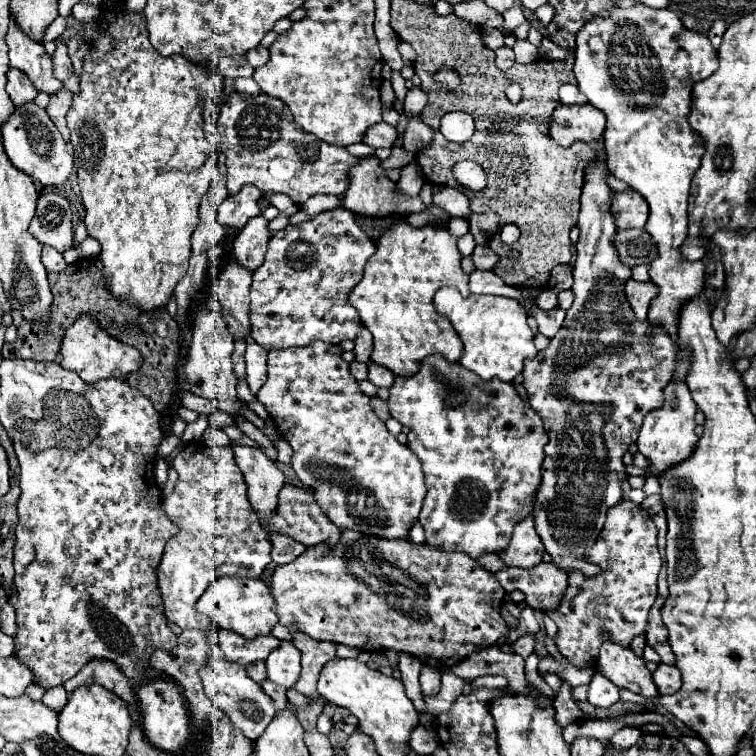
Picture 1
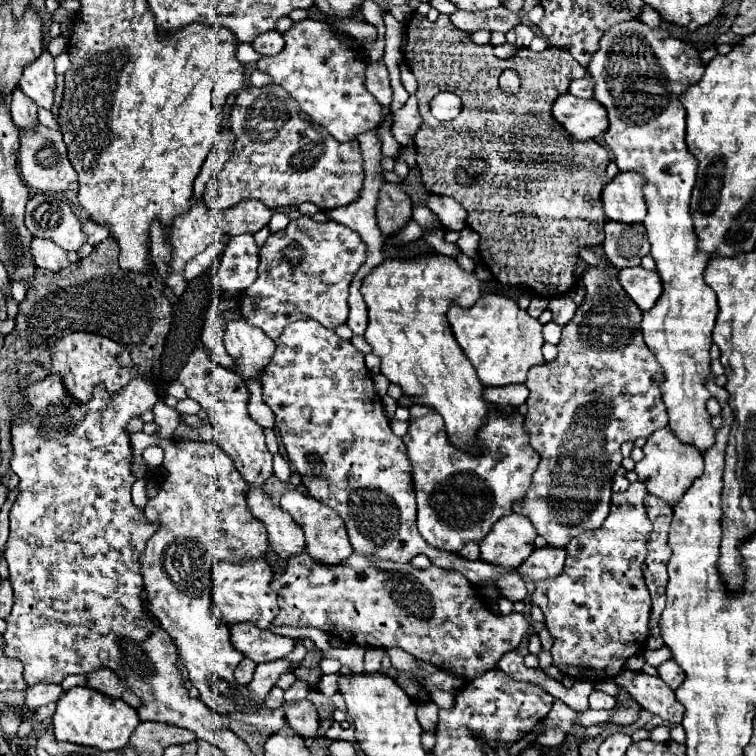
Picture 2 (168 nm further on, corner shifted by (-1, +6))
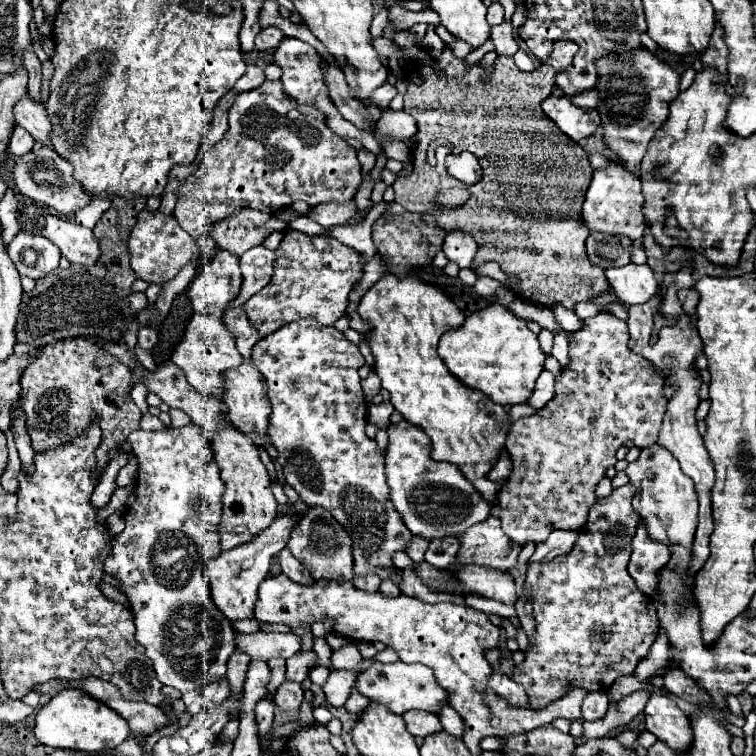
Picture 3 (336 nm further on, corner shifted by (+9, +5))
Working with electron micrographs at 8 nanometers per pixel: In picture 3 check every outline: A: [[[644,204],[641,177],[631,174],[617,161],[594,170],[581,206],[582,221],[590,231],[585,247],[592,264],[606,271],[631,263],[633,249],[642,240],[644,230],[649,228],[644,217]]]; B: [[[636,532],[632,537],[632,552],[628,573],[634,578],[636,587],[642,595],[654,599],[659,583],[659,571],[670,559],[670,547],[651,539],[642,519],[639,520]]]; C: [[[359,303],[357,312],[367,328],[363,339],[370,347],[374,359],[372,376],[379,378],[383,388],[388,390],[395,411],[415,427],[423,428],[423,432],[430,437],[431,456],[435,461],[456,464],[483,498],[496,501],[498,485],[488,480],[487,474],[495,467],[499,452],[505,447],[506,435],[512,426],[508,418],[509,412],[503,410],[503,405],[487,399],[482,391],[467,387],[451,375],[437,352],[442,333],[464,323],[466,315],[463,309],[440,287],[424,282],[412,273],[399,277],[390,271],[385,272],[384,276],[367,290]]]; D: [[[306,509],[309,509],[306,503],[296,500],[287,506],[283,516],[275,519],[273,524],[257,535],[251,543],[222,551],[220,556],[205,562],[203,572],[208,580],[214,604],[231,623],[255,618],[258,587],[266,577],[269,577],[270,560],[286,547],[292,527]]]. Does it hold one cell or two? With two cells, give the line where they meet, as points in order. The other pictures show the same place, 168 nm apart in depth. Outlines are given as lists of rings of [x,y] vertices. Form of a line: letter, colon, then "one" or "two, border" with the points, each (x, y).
A: two, border (590, 231), (627, 235), (637, 242)
B: one
C: one
D: one

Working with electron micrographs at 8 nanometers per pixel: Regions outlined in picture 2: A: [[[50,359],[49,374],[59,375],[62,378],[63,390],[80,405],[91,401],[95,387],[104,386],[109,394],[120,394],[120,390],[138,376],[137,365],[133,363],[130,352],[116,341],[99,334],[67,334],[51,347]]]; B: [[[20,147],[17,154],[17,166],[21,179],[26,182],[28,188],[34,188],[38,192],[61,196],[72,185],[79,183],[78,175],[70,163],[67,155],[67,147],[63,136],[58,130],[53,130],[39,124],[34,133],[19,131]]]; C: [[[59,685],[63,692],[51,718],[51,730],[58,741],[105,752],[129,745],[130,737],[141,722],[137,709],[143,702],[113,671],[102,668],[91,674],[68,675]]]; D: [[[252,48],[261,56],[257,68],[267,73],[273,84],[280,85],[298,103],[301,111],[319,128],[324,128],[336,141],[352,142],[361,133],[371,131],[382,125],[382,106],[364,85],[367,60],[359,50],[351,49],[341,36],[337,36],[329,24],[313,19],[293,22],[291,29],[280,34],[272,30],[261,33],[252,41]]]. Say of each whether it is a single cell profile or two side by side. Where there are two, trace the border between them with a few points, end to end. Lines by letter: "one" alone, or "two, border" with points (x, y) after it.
A: one
B: one
C: two, border (63, 692), (76, 685), (88, 686), (109, 697), (120, 698), (136, 709)
D: two, border (283, 34), (284, 43), (281, 49), (275, 54), (261, 56)

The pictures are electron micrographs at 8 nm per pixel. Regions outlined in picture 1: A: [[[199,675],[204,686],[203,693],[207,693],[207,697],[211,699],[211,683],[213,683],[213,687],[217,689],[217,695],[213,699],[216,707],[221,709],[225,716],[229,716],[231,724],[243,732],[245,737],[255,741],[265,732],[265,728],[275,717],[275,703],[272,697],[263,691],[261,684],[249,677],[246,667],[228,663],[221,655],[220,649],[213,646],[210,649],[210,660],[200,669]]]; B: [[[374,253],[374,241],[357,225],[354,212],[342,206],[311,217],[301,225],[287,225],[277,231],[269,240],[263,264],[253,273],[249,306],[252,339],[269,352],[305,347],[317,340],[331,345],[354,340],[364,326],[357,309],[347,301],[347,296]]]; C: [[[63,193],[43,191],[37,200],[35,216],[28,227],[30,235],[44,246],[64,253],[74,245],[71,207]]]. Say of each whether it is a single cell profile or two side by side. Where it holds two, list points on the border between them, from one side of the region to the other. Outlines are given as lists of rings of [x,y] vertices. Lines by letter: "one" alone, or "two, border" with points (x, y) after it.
A: one
B: one
C: one

